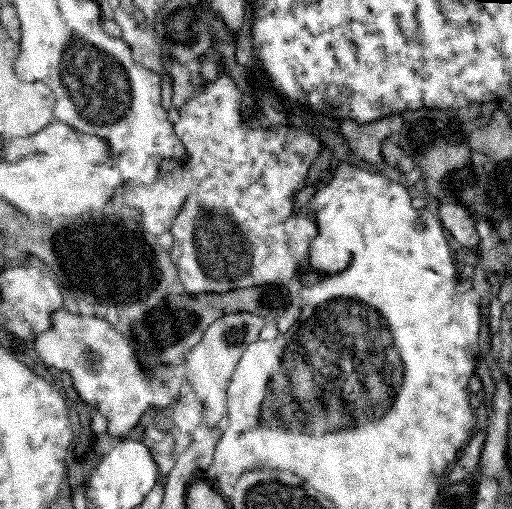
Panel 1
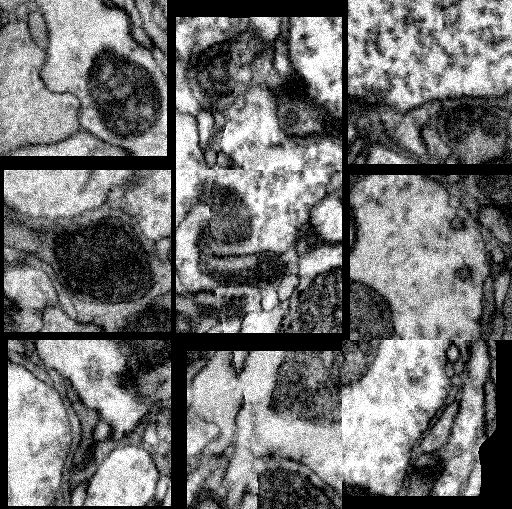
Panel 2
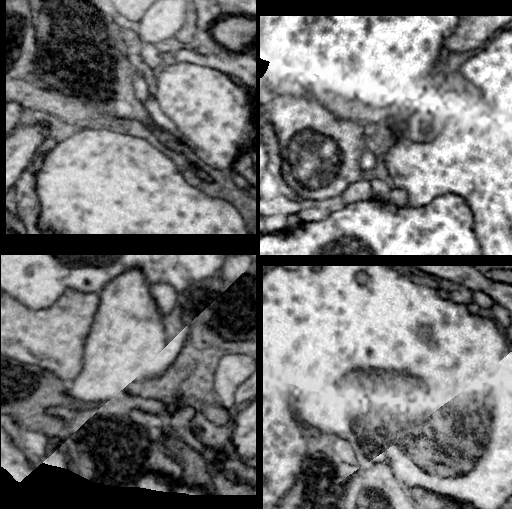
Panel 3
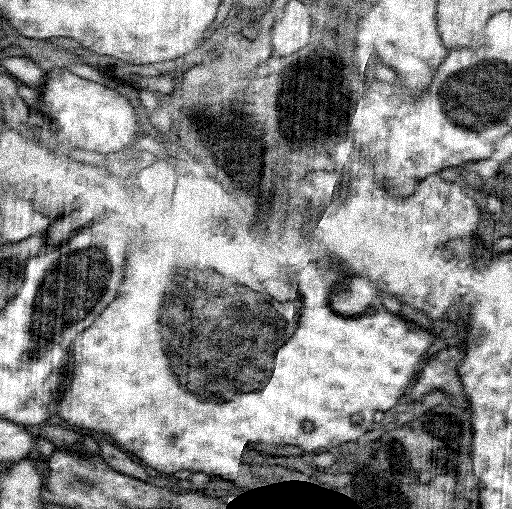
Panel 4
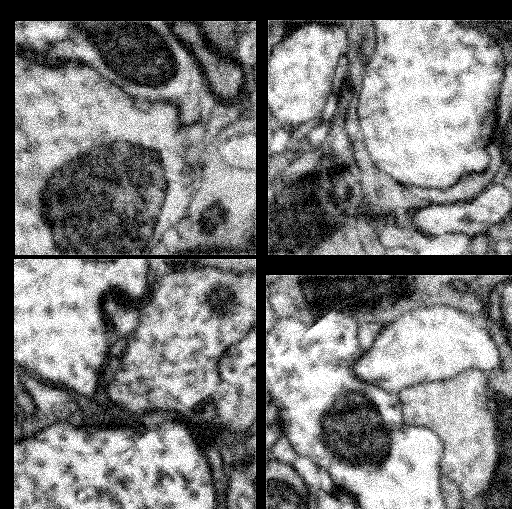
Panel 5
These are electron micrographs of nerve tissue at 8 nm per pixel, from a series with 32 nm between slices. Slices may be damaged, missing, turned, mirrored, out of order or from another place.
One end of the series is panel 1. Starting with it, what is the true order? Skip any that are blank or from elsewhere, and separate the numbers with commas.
1, 2, 4, 5, 3

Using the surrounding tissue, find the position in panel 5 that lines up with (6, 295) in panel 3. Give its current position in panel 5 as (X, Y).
(443, 471)

